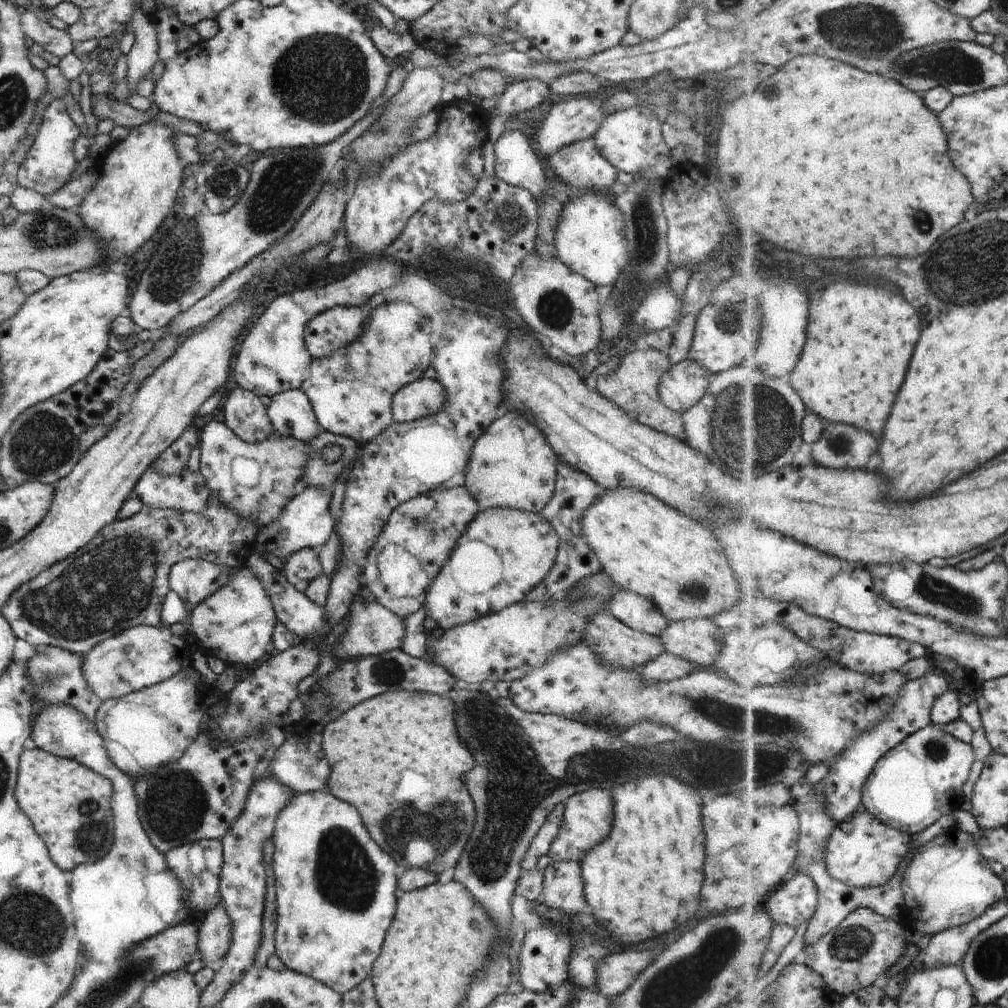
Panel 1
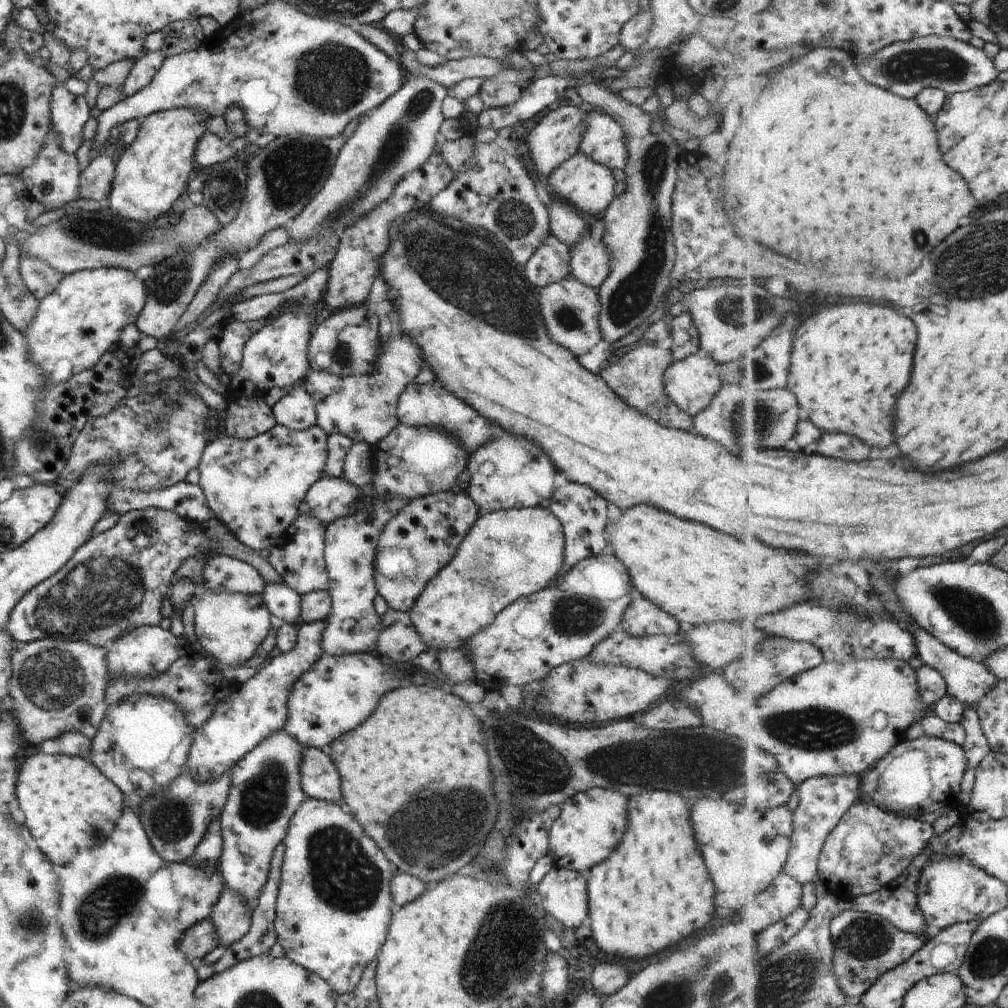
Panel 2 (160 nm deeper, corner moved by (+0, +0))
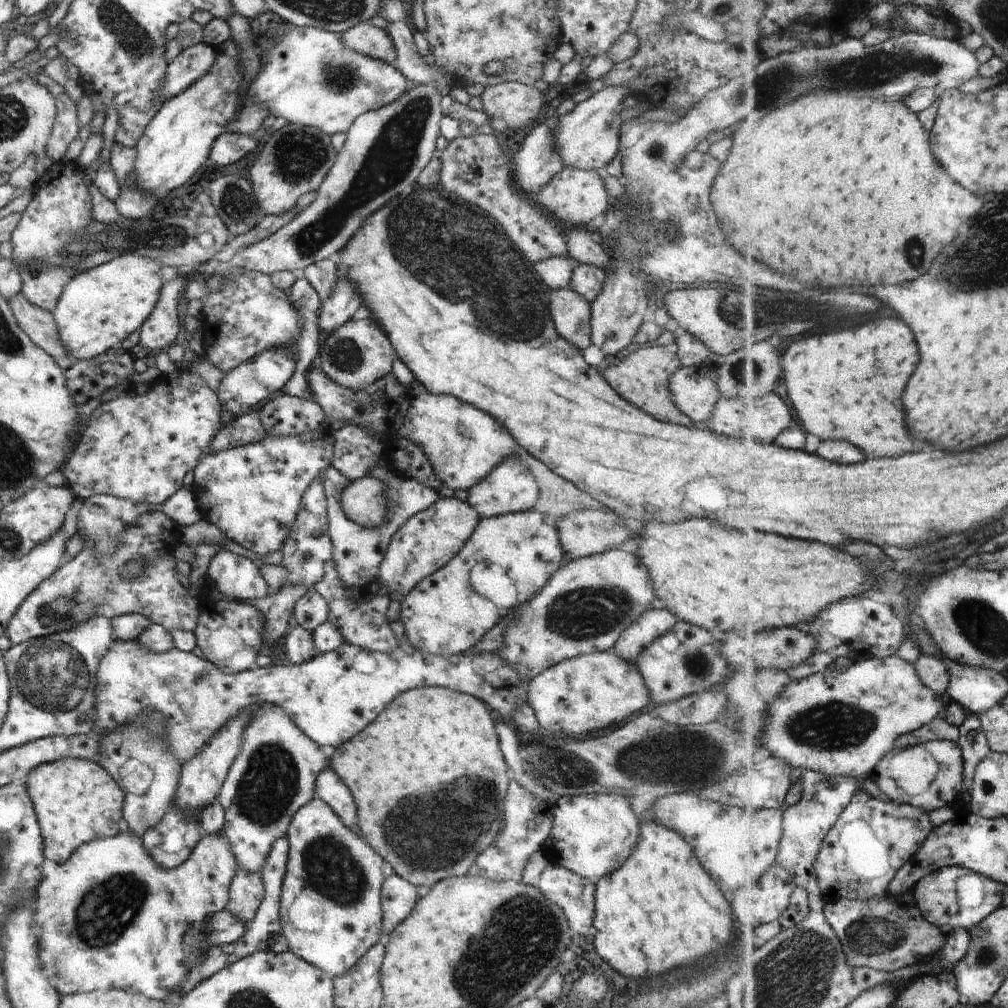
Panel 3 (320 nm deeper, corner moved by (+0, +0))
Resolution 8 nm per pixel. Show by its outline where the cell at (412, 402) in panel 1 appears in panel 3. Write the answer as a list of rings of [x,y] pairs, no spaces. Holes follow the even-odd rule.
[[[428,390],[420,396],[409,395],[399,401],[397,414],[392,420],[390,430],[418,446],[425,453],[438,480],[455,491],[467,491],[472,488],[477,482],[486,478],[486,475],[490,474],[490,471],[497,467],[499,463],[504,462],[512,454],[519,451],[518,444],[510,431],[506,430],[504,426],[500,426],[494,418],[490,418],[490,414],[478,410],[478,407],[471,404],[466,404],[455,396],[446,393],[434,394]]]

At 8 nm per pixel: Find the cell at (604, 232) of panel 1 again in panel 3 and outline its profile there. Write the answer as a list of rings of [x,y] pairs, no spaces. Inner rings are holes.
[[[584,263],[576,264],[569,288],[592,304],[602,292],[606,273],[598,267]]]

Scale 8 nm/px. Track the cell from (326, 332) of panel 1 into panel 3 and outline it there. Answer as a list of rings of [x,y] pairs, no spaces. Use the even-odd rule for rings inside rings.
[[[371,319],[350,320],[322,339],[320,345],[320,368],[336,385],[361,391],[378,379],[387,377],[393,369],[395,350],[382,329]]]

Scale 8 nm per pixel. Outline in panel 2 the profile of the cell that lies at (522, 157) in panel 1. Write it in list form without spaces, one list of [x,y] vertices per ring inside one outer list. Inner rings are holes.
[[[551,194],[551,202],[548,204],[548,212],[550,219],[550,230],[554,237],[559,241],[566,243],[569,248],[575,244],[580,243],[583,237],[587,234],[587,225],[584,223],[582,217],[578,214],[578,210],[574,208],[570,203],[560,200],[558,197]]]

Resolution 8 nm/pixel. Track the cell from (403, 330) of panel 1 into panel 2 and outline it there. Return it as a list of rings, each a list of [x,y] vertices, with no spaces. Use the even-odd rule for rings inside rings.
[[[402,333],[396,334],[386,345],[381,346],[375,370],[367,375],[352,375],[341,377],[328,371],[312,371],[303,378],[302,387],[312,397],[317,425],[321,426],[328,435],[334,433],[345,434],[353,442],[365,442],[376,445],[399,425],[397,419],[397,402],[406,387],[413,382],[413,378],[422,368],[422,358],[412,339]]]

